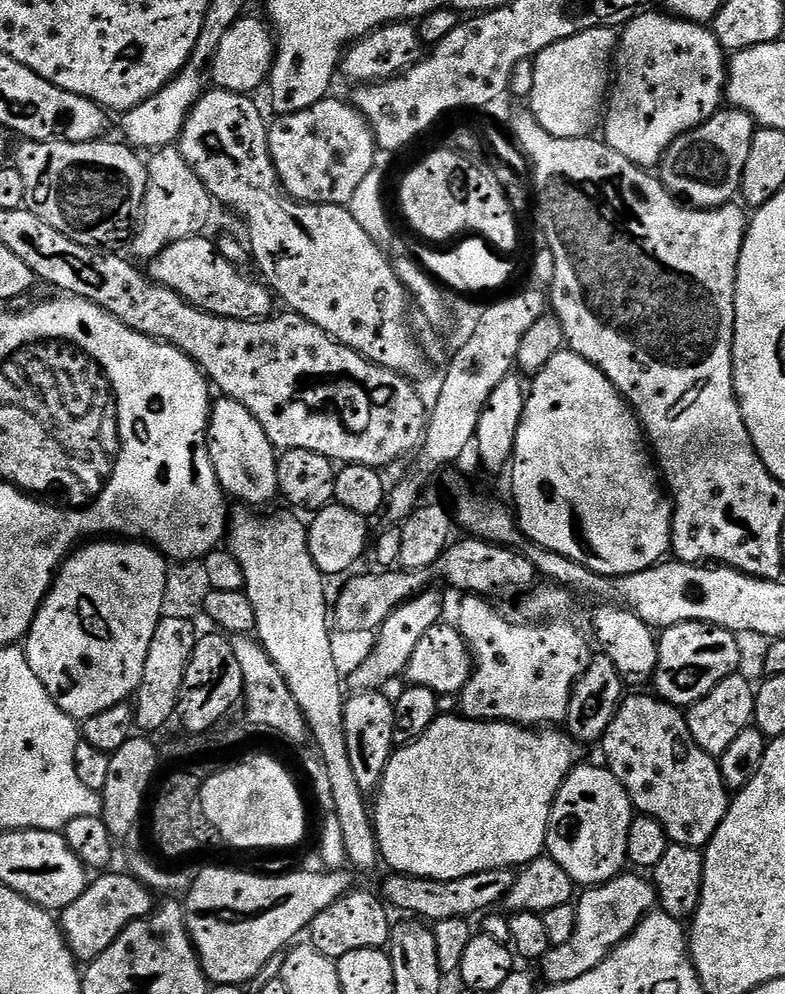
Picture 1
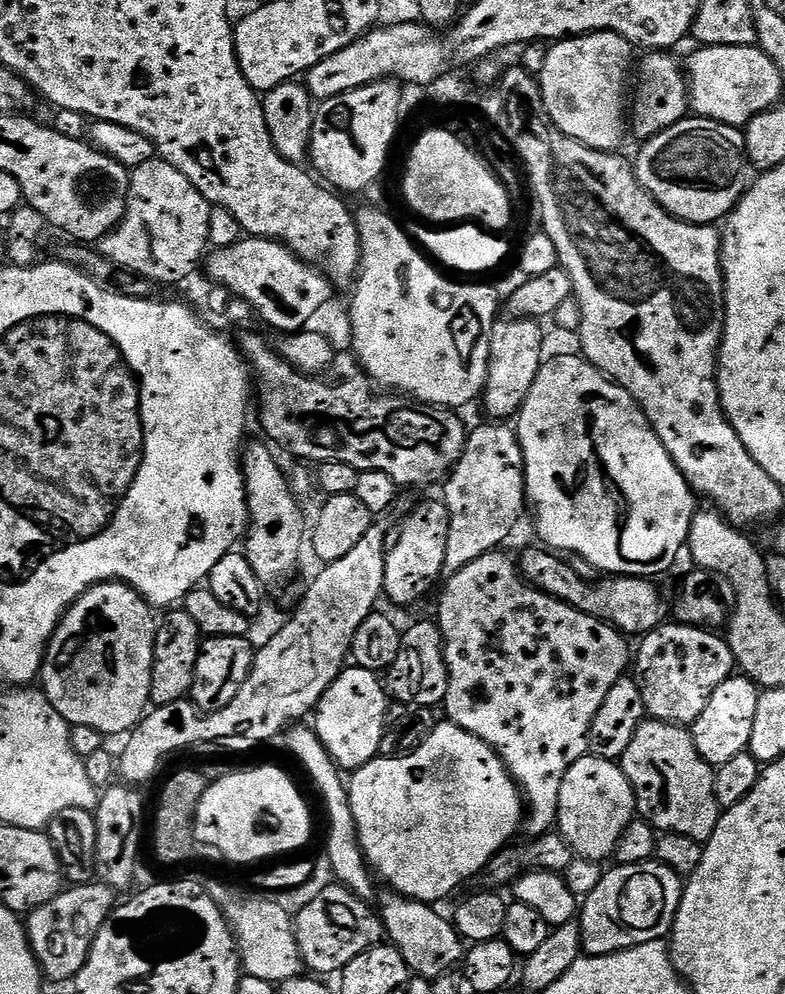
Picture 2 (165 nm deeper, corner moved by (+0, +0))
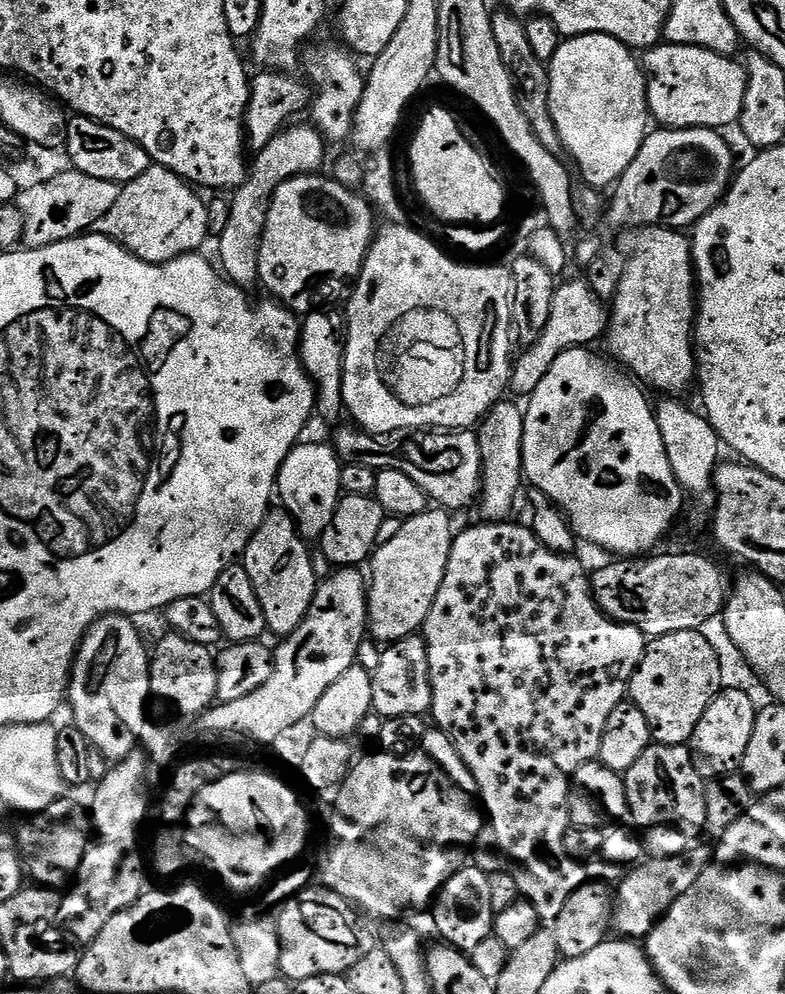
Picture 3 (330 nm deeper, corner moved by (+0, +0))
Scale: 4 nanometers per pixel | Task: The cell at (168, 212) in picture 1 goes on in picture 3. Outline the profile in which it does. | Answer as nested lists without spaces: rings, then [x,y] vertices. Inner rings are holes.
[[[152,165],[146,171],[132,179],[130,183],[123,185],[120,189],[118,200],[114,203],[113,207],[105,216],[102,216],[98,222],[94,224],[93,231],[99,236],[109,237],[111,240],[118,241],[128,252],[135,254],[136,257],[142,258],[143,261],[150,262],[151,264],[165,264],[172,261],[176,257],[191,255],[200,250],[200,246],[208,239],[209,231],[209,214],[207,203],[195,193],[197,192],[187,181],[181,179],[180,176],[174,174],[171,170],[160,165]]]

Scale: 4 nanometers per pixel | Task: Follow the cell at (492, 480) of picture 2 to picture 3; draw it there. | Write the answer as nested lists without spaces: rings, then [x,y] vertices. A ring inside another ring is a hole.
[[[504,398],[492,407],[481,420],[477,436],[479,438],[479,454],[483,459],[481,516],[489,523],[501,523],[509,519],[514,508],[520,484],[523,485],[523,446],[524,446],[524,412],[515,401]]]

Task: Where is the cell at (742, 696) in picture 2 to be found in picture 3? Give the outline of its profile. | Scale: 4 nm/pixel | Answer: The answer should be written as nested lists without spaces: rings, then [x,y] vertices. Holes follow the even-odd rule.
[[[725,687],[712,699],[690,741],[690,751],[701,776],[711,778],[740,772],[742,758],[746,758],[746,746],[750,746],[750,734],[754,734],[757,711],[758,704],[740,688]]]

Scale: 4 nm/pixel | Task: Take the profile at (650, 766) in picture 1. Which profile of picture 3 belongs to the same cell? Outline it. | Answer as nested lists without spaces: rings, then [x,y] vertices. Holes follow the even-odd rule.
[[[653,742],[646,754],[642,754],[642,758],[638,758],[638,762],[623,773],[622,779],[628,812],[633,820],[631,823],[637,829],[647,830],[656,824],[674,824],[678,828],[693,830],[708,824],[704,793],[706,780],[696,769],[696,761],[685,745]]]

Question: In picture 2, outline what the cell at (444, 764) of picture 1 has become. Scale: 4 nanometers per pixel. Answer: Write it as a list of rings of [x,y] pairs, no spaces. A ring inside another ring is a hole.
[[[451,722],[437,723],[436,729],[426,738],[416,749],[407,754],[399,756],[381,755],[375,760],[371,760],[366,766],[362,766],[357,772],[351,773],[346,784],[350,806],[353,808],[354,822],[357,823],[357,834],[360,840],[361,850],[370,865],[371,871],[381,880],[388,883],[389,889],[395,890],[401,896],[408,896],[411,900],[423,900],[425,902],[437,902],[444,900],[459,884],[467,882],[471,876],[476,876],[487,869],[488,864],[502,849],[509,847],[517,839],[516,831],[521,831],[526,820],[526,805],[524,797],[516,783],[512,780],[512,775],[506,770],[506,766],[500,760],[493,748],[482,738],[462,730]]]

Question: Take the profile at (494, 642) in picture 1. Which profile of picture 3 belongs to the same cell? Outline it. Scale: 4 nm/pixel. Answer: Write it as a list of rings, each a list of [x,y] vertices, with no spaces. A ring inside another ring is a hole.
[[[479,522],[473,528],[468,528],[465,532],[457,531],[455,533],[452,549],[450,550],[450,562],[446,566],[446,578],[442,578],[442,586],[438,590],[438,598],[434,598],[434,606],[430,606],[430,614],[426,618],[422,629],[422,635],[426,642],[426,654],[430,662],[430,686],[432,687],[432,706],[430,709],[430,716],[436,719],[435,727],[439,731],[445,732],[446,735],[452,737],[452,745],[458,750],[458,754],[462,758],[462,762],[470,770],[470,774],[474,778],[476,787],[478,789],[478,799],[482,805],[483,815],[486,817],[480,836],[476,839],[474,845],[474,853],[476,852],[476,860],[474,860],[475,867],[481,868],[486,873],[495,874],[495,872],[508,872],[510,879],[516,883],[516,888],[523,899],[528,900],[534,906],[534,910],[538,910],[541,921],[555,922],[562,914],[562,909],[566,906],[567,900],[570,899],[570,894],[574,894],[574,890],[578,890],[586,883],[585,865],[581,861],[570,858],[570,854],[566,850],[566,842],[564,835],[570,826],[570,797],[574,792],[573,777],[576,772],[584,764],[595,761],[600,755],[600,747],[602,746],[602,730],[606,730],[606,718],[610,718],[610,710],[614,710],[614,706],[625,703],[628,696],[628,684],[632,680],[636,668],[640,664],[640,659],[644,657],[644,649],[646,647],[646,637],[642,630],[638,630],[629,624],[617,624],[616,621],[611,620],[609,616],[604,615],[600,611],[599,606],[596,605],[592,598],[590,591],[590,576],[584,568],[575,560],[575,555],[564,555],[548,549],[542,544],[532,532],[531,527],[520,524],[512,524],[513,522],[489,523]]]

